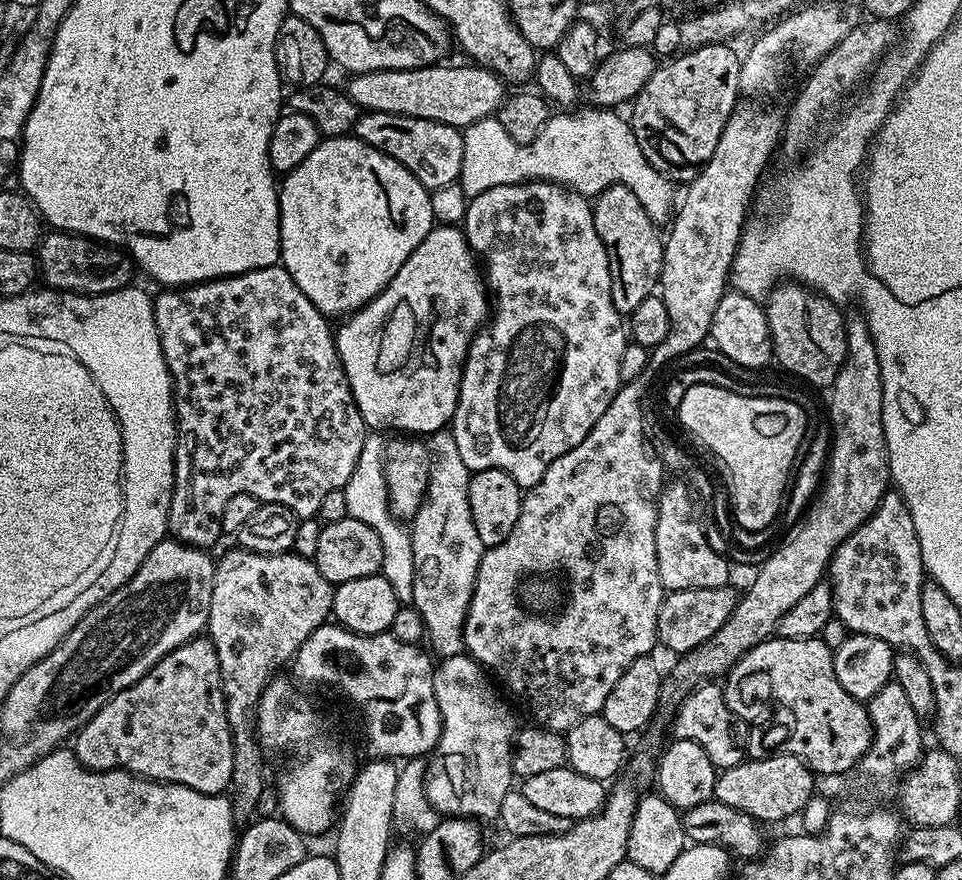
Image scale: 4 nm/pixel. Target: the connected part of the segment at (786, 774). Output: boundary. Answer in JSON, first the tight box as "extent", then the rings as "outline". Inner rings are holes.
{"extent":[715,754,817,822],"outline":[[[769,754],[763,758],[748,758],[744,763],[733,768],[723,769],[716,778],[715,799],[721,800],[726,806],[734,806],[734,810],[742,810],[747,816],[751,816],[757,822],[764,820],[784,820],[795,812],[800,812],[809,807],[808,800],[814,795],[812,788],[816,784],[817,777],[812,769],[804,765],[804,761],[797,756],[782,756]]]}

